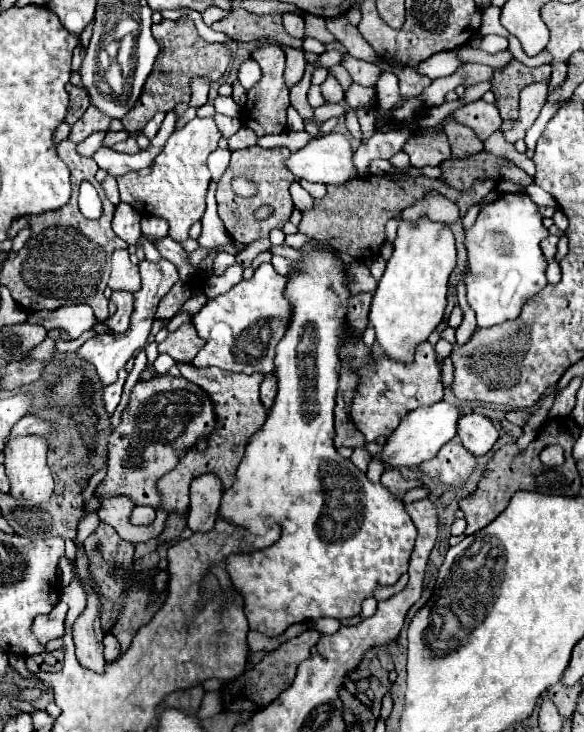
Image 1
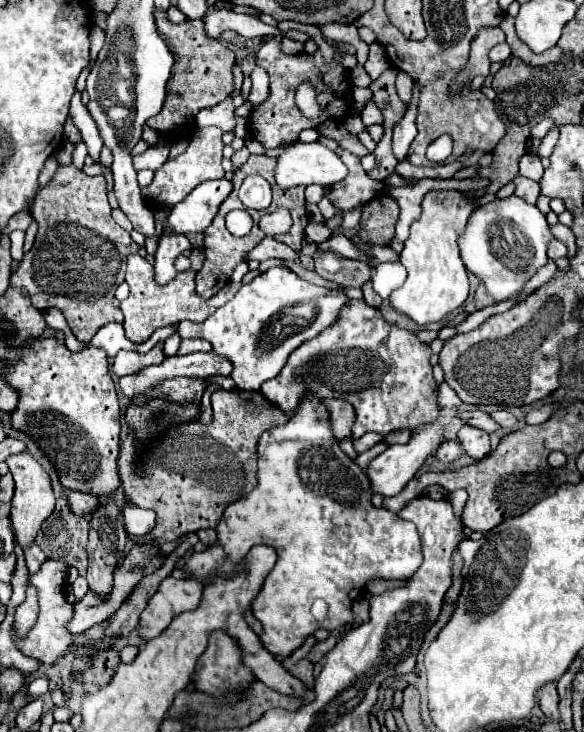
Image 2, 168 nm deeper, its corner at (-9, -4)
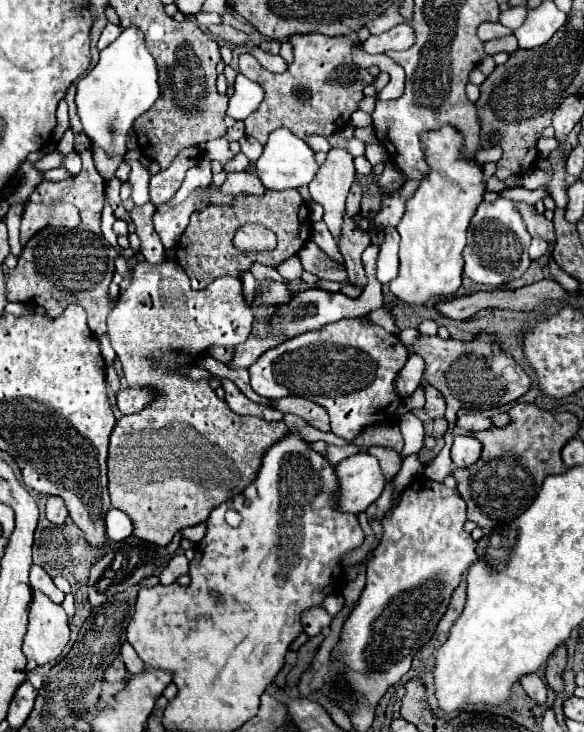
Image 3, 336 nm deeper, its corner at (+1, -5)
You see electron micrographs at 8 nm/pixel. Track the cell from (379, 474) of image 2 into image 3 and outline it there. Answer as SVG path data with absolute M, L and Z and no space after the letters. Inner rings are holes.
M358 452L342 460L336 468L336 478L340 482L334 506L344 512L364 512L384 490L384 476L378 460L368 452Z

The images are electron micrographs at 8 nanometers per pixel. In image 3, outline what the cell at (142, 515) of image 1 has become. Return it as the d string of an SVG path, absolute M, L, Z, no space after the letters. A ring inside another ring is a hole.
M116 508L108 510L108 514L104 518L104 524L106 524L106 536L114 542L120 542L120 540L124 540L132 534L130 518L124 512L116 510Z

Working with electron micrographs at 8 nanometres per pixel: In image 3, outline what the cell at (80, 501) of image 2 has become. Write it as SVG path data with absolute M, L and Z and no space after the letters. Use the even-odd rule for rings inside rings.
M48 496L48 502L46 502L46 518L52 522L52 524L64 524L64 520L68 518L68 510L64 506L64 500L60 500L58 496Z

